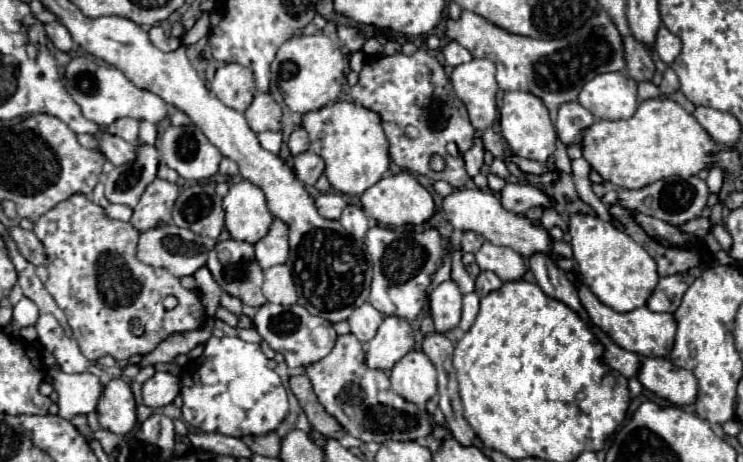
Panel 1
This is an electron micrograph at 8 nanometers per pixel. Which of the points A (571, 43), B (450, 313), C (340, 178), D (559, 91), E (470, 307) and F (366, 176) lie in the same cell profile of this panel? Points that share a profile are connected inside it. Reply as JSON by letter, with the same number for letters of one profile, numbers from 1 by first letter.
{"A":1,"B":2,"C":3,"D":1,"E":4,"F":3}

